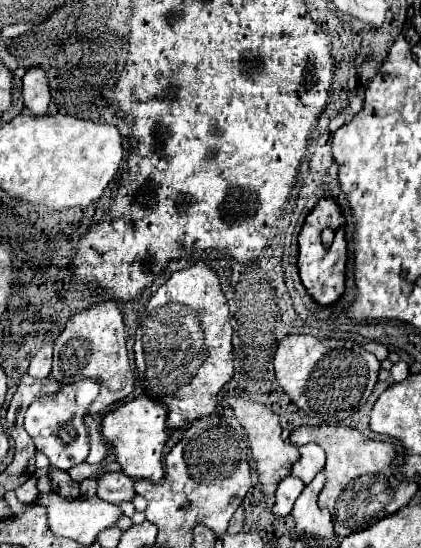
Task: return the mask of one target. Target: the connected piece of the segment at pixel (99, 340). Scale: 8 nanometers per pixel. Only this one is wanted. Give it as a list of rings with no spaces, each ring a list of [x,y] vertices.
[[[101,300],[85,310],[75,312],[67,320],[65,330],[55,340],[51,376],[59,384],[71,384],[81,378],[95,378],[101,384],[101,392],[89,406],[89,414],[105,412],[107,406],[127,398],[133,392],[135,374],[131,368],[129,352],[125,348],[123,314],[117,308],[115,300]]]

